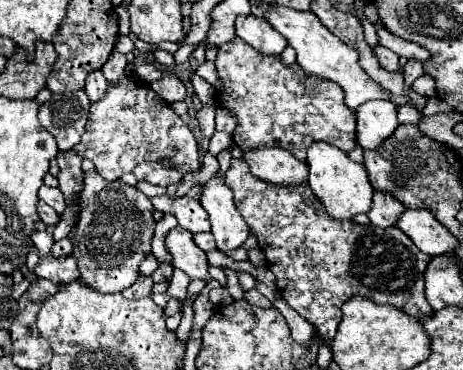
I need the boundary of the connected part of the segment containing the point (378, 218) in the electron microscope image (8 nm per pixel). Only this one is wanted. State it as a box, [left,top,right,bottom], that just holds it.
[368,191,406,229]

